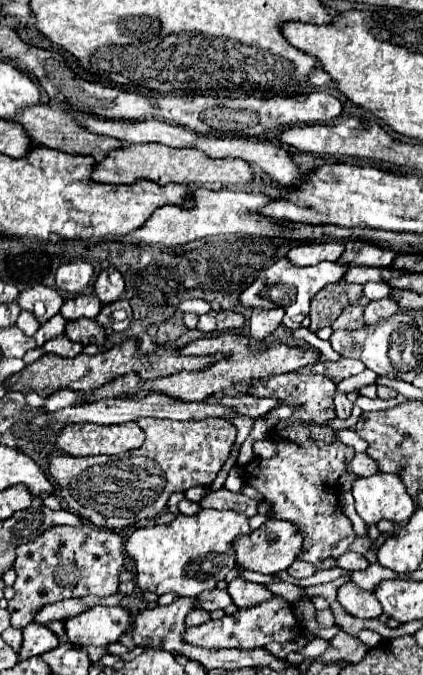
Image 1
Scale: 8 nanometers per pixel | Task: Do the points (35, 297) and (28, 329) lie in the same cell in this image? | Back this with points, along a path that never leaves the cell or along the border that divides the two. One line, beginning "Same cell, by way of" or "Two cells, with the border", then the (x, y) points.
Two cells, with the border (22, 310), (29, 311), (29, 313), (32, 313), (40, 324)

